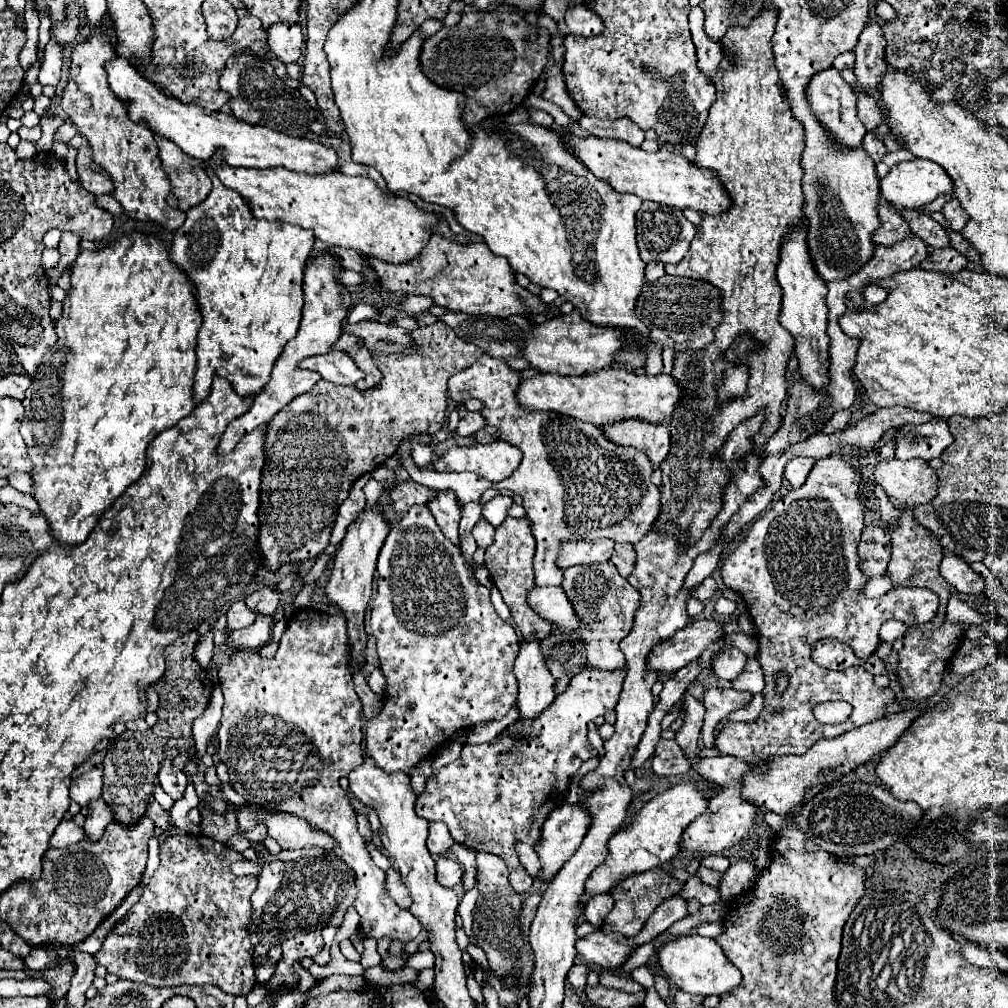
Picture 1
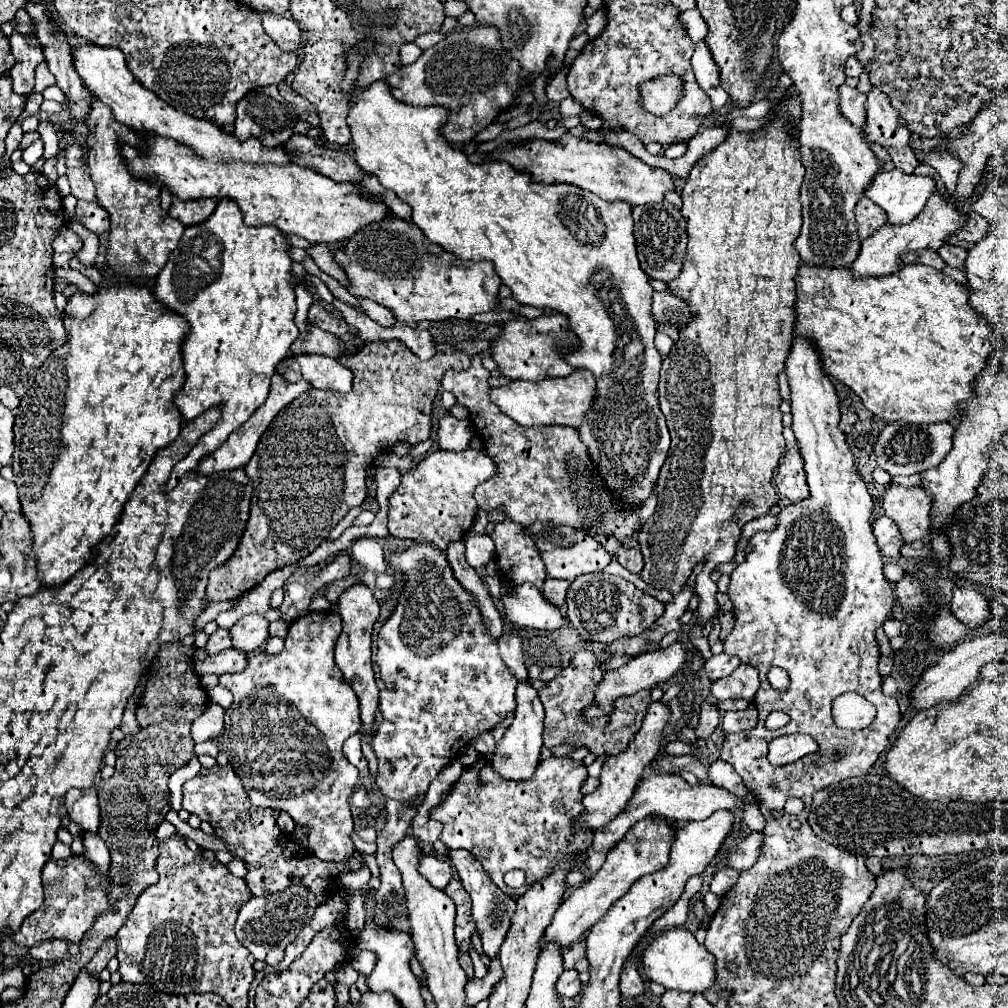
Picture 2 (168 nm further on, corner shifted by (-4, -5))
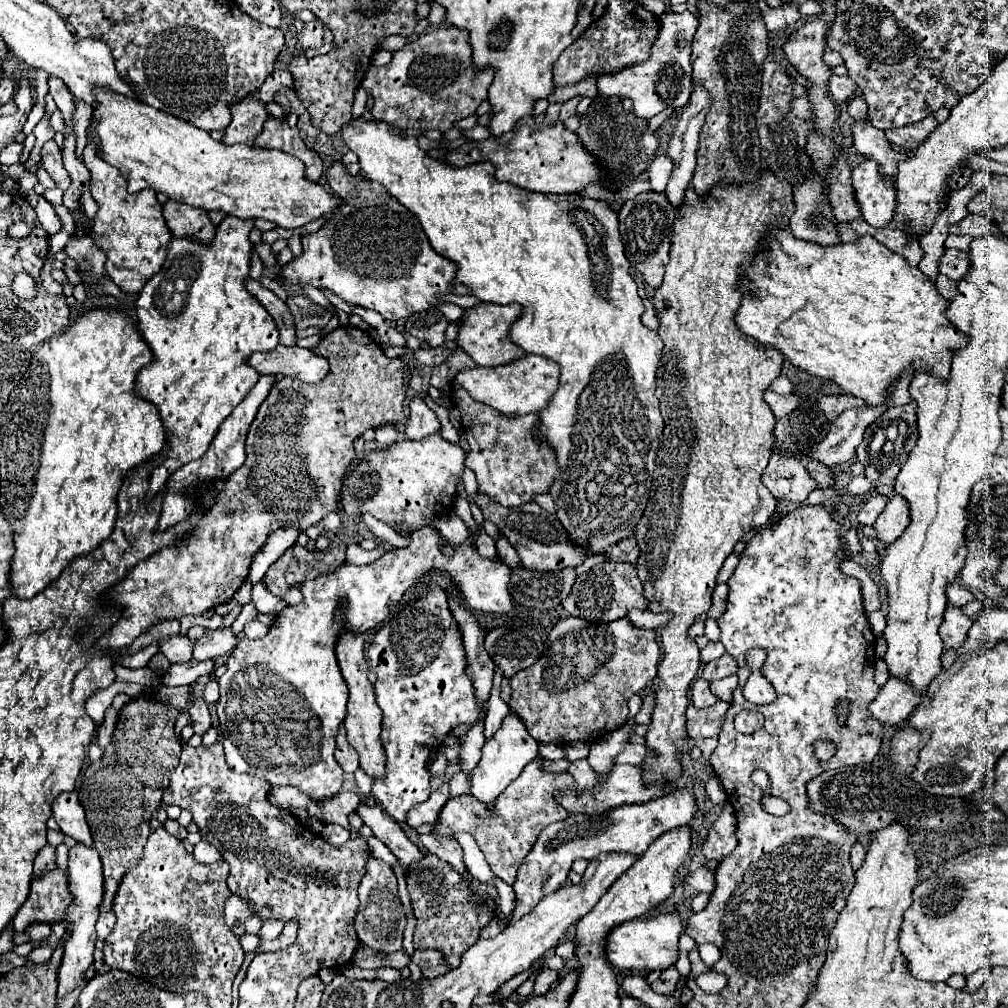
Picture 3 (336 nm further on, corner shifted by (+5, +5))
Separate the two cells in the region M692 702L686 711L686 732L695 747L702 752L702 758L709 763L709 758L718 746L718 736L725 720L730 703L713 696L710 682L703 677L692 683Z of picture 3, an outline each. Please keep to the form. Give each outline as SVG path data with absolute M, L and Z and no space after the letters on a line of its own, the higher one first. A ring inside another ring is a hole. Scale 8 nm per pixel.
M703 677L696 679L691 688L691 703L695 708L707 709L708 706L714 706L717 702L717 697L713 696L711 692L710 682L707 682Z
M718 699L714 706L708 706L707 709L697 709L692 703L688 703L686 732L694 746L701 750L702 758L707 763L718 746L718 736L729 708L730 703Z

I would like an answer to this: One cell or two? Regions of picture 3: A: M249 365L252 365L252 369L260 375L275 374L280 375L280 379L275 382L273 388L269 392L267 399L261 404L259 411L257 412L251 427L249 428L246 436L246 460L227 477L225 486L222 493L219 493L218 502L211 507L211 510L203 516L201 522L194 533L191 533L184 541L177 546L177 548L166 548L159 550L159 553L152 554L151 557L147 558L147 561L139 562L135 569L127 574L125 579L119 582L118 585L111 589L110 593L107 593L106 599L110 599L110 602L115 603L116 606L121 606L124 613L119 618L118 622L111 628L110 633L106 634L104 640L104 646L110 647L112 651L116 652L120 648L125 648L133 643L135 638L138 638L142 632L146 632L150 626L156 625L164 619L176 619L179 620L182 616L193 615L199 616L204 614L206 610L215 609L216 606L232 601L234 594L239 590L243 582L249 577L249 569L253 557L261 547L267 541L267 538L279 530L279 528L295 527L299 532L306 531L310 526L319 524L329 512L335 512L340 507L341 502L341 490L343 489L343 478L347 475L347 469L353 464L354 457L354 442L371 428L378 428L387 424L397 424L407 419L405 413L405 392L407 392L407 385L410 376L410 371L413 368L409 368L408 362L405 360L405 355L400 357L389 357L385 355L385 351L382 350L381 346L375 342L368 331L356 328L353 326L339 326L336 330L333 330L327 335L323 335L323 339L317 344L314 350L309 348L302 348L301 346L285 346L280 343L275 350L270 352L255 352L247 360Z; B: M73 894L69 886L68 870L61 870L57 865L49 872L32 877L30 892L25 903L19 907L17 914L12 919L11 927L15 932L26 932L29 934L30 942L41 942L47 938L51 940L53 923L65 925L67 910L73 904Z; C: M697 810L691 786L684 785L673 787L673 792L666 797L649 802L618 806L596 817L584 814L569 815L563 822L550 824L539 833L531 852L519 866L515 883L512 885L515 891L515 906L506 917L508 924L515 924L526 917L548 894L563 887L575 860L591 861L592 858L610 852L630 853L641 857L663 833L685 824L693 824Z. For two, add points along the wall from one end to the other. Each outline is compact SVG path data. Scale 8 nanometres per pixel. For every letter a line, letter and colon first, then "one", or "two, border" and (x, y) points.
A: two, border (314, 350), (328, 362), (329, 371), (324, 377), (314, 383), (290, 376), (280, 377)
B: two, border (50, 925), (46, 922), (37, 922), (29, 925), (25, 931)
C: one

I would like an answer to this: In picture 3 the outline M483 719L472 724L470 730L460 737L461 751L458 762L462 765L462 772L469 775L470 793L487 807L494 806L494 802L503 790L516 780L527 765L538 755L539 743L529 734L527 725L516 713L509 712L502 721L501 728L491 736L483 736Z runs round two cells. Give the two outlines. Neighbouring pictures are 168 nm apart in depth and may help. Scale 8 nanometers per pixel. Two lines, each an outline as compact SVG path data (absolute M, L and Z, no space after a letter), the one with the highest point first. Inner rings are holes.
M509 712L502 723L501 728L491 738L485 739L481 758L469 775L470 793L487 807L494 806L497 796L538 756L539 743L529 734L527 725L518 714Z
M481 719L476 724L472 724L470 730L460 737L461 751L458 755L458 762L462 765L462 772L467 775L470 775L482 755L482 747L486 739L483 736L483 721Z

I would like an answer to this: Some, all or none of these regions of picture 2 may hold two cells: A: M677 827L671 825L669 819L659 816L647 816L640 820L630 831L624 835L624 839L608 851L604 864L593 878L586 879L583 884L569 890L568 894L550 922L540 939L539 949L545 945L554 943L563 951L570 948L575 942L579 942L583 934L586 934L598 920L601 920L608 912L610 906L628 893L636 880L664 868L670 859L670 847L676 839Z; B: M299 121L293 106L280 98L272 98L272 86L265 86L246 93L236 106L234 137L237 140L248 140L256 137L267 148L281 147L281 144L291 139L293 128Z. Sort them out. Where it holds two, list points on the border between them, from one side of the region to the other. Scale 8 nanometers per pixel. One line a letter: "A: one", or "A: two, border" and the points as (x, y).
A: one
B: one

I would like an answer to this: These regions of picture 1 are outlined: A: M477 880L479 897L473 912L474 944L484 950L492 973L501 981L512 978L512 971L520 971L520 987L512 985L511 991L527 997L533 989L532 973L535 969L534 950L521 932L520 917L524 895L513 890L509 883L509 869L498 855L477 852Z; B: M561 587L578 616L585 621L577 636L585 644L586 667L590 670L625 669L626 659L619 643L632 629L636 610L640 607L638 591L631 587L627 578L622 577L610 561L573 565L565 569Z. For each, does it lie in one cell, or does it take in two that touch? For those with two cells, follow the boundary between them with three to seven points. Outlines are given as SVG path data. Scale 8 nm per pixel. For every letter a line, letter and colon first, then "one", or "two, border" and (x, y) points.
A: one
B: one

